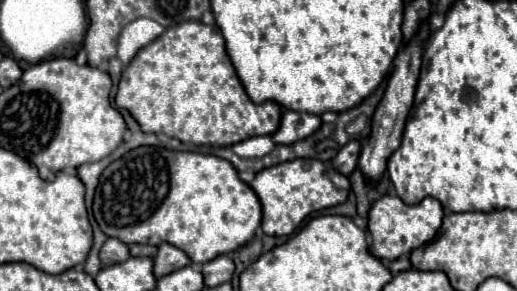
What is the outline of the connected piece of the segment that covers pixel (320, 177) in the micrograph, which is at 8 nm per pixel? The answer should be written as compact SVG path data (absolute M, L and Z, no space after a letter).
M293 159L257 173L257 177L249 183L257 193L263 205L263 223L261 229L267 235L291 235L311 213L335 207L347 201L349 195L349 179L331 165L317 159Z

